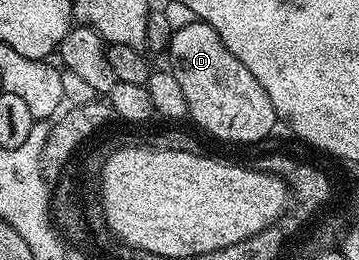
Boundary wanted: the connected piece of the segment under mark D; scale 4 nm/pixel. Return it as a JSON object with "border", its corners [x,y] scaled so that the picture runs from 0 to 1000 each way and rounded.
{"border":[[[546,73],[538,92],[485,119],[465,215],[482,227],[476,273],[510,346],[510,377],[521,377],[526,446],[565,504],[585,508],[616,538],[663,538],[671,554],[705,554],[758,500],[760,473],[774,473],[777,450],[755,408],[755,377],[744,377],[710,285],[699,285],[699,269],[688,269],[688,254],[677,254],[677,238],[655,223],[655,208],[632,185],[621,146],[610,146],[599,112],[568,92],[563,77]]]}

